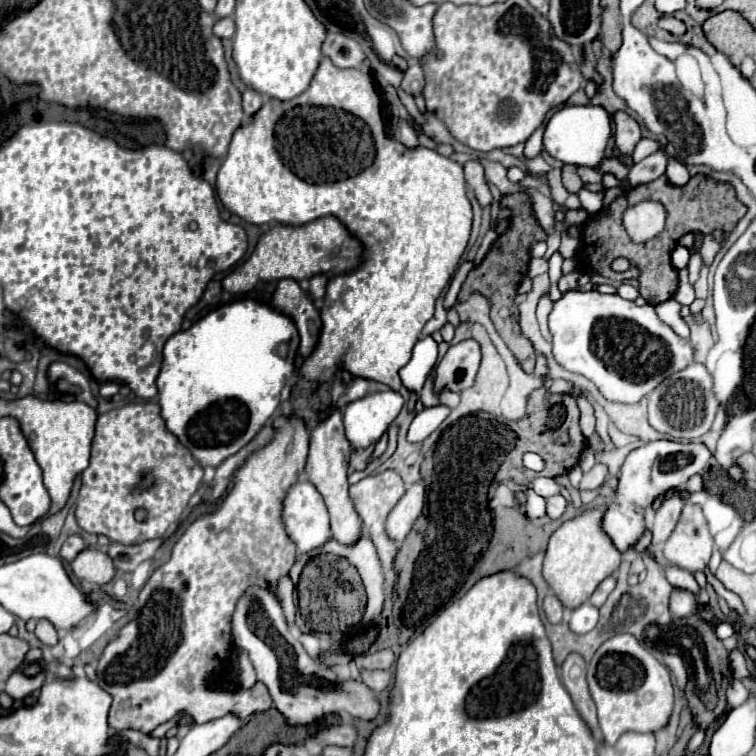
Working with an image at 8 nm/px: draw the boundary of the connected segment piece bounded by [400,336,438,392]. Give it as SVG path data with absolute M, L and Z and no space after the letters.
M426 336L416 342L412 350L410 362L400 370L402 384L412 392L420 392L424 386L424 380L432 366L438 362L438 344L432 340L432 336Z

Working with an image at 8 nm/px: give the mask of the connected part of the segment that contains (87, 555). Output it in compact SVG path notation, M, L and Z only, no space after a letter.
M86 548L84 552L80 552L80 556L72 562L72 572L80 580L88 580L100 586L108 584L116 574L112 558L98 548Z

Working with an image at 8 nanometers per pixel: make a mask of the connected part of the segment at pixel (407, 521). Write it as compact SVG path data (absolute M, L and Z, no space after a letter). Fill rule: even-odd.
M412 484L386 518L386 534L390 536L390 540L400 544L408 536L422 508L424 508L424 486Z

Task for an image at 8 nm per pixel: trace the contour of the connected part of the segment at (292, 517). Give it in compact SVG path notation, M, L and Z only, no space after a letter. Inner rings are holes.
M298 482L288 488L288 492L282 500L282 522L284 522L284 528L290 536L290 540L296 544L298 554L308 554L308 552L324 546L332 538L326 504L312 482Z

